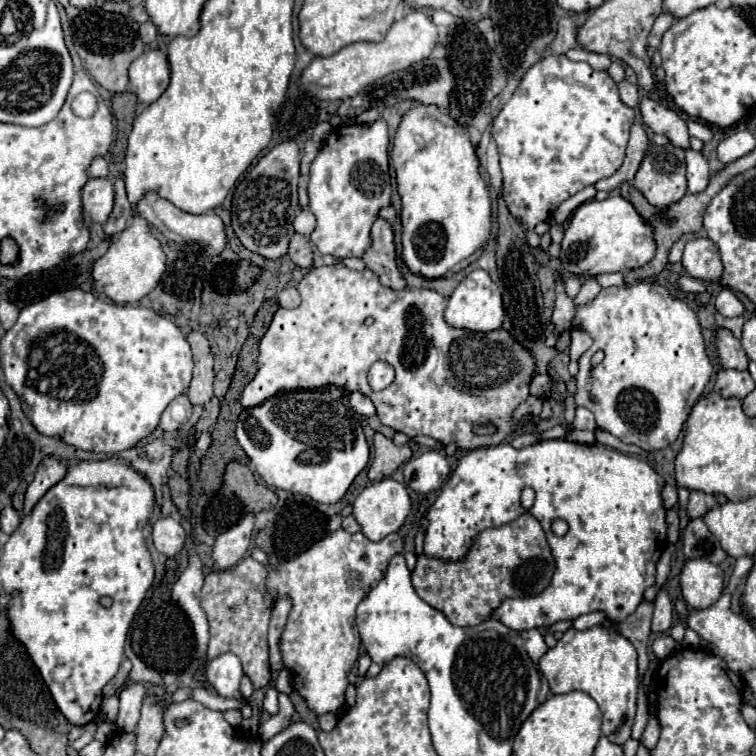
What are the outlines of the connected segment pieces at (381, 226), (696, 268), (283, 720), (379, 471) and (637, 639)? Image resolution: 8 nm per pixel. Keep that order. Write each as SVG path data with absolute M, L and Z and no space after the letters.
M380 217L376 219L376 225L372 225L372 249L368 249L362 259L368 269L380 275L382 285L388 285L390 289L406 289L406 279L396 265L396 243L388 221Z
M696 237L686 243L682 265L694 279L708 283L722 279L722 261L718 257L718 249L706 237Z
M278 695L278 703L280 703L280 711L276 713L276 715L272 715L266 723L262 723L260 725L260 739L262 739L262 735L264 735L264 739L262 741L268 741L268 739L272 739L274 735L278 735L282 729L286 729L286 727L290 727L292 723L294 723L294 719L292 719L292 715L294 715L294 705L292 705L292 701L288 699L288 695Z
M382 433L374 435L374 463L368 471L368 477L372 481L382 481L390 477L402 463L406 463L412 457L410 445L394 445L392 439L386 439Z
M644 601L626 621L622 621L616 631L626 637L638 651L638 669L640 669L640 677L644 675L646 667L648 667L648 653L646 653L646 645L648 645L648 637L650 637L650 619L652 619L652 609L654 605Z

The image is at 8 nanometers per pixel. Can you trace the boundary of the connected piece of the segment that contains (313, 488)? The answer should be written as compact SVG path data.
M336 385L314 391L286 391L240 413L236 439L266 485L308 495L324 505L338 503L344 497L370 457L362 425L348 405L348 395L346 389Z

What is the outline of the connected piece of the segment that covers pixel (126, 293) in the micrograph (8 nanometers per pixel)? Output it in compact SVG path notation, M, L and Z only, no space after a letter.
M134 217L130 225L120 235L114 237L106 255L102 255L94 263L92 287L96 293L104 295L110 303L116 303L116 305L138 303L158 285L164 273L164 259L166 257L160 247L160 241L152 237L150 225L142 217Z

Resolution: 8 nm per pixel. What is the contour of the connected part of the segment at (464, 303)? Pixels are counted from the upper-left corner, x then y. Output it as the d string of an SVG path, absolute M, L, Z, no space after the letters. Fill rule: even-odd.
M476 269L460 281L456 291L448 299L444 317L446 317L448 325L458 327L458 329L470 329L470 331L478 331L478 333L496 331L496 329L500 329L500 325L504 321L504 305L502 305L500 289L492 283L492 279L486 271Z

